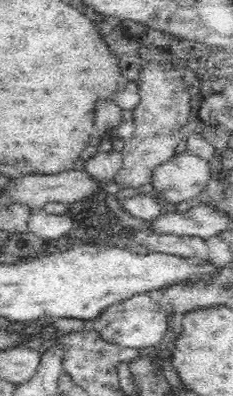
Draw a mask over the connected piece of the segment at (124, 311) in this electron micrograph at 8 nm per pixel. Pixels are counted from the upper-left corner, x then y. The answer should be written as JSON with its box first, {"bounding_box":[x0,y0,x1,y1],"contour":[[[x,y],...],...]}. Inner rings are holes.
{"bounding_box":[93,293,169,350],"contour":[[[142,293],[110,305],[98,318],[94,318],[93,325],[105,341],[139,350],[158,346],[167,333],[169,314],[151,300],[149,293]]]}

